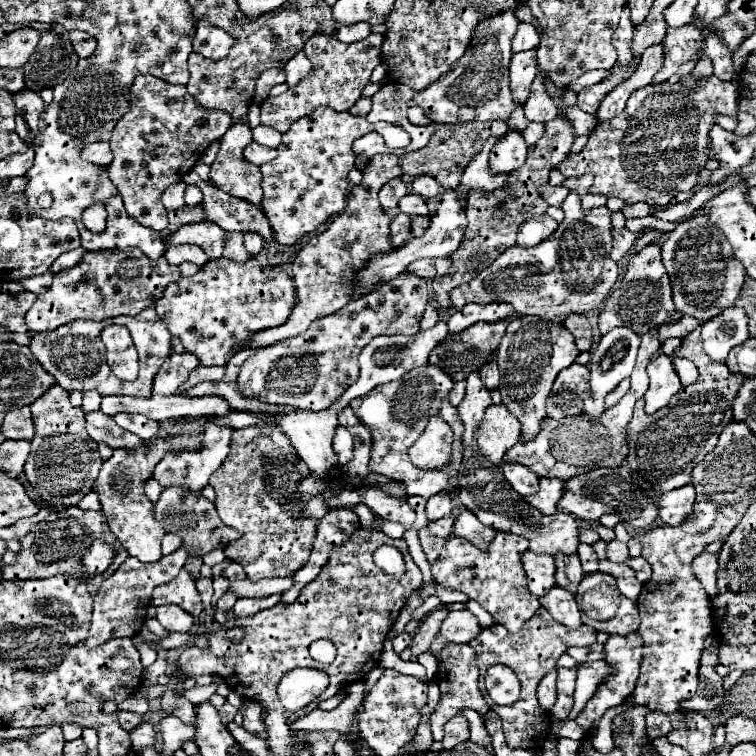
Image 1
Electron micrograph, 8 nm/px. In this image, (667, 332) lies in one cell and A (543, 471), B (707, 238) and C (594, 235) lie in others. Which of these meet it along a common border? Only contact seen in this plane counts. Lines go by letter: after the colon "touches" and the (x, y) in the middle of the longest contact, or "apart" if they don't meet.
A: touches (657, 337)
B: touches (694, 317)
C: apart

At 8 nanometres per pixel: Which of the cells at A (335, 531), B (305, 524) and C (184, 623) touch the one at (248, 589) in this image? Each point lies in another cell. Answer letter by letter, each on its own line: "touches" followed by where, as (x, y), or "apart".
A: touches (290, 588)
B: touches (268, 577)
C: apart

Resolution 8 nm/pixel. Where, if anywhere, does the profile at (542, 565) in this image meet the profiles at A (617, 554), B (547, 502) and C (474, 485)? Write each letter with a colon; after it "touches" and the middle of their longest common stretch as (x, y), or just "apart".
A: apart
B: apart
C: touches (540, 553)

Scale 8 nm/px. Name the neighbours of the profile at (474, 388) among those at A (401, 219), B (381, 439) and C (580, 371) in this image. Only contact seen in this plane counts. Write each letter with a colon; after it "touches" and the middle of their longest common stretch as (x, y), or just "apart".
A: apart
B: touches (463, 426)
C: apart

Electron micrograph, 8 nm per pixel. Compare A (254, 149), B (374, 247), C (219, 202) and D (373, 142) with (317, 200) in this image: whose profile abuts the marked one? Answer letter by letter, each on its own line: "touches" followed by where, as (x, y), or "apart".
A: touches (272, 160)
B: touches (345, 203)
C: touches (267, 220)
D: touches (357, 139)

